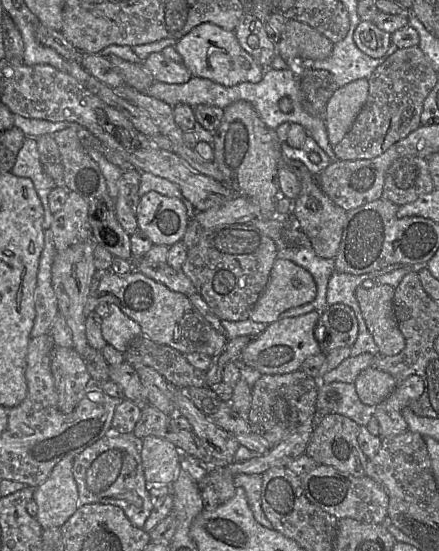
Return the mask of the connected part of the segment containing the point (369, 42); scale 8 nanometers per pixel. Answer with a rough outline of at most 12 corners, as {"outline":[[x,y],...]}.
{"outline":[[361,21],[356,46],[372,58],[384,56],[391,34],[374,22]]}

